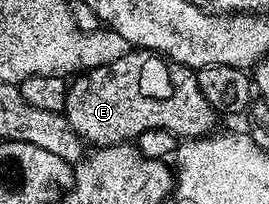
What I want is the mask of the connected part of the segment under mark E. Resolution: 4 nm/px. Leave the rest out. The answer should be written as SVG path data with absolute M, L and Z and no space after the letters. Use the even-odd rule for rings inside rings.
M130 49L118 61L71 80L63 115L85 144L97 148L136 141L147 130L168 130L181 140L213 134L218 112L198 89L196 71L154 51Z

